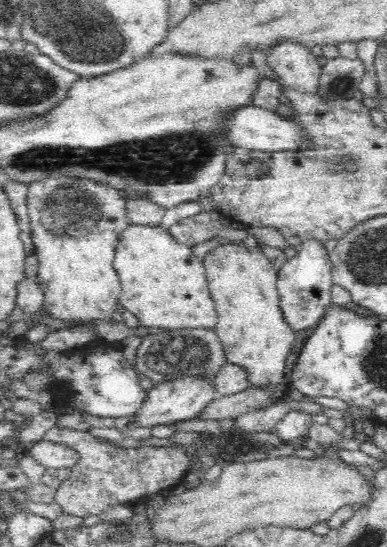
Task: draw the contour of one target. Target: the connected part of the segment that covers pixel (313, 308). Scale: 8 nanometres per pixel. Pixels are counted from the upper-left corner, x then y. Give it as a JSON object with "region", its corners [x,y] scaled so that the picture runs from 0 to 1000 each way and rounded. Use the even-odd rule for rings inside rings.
{"region":[[[793,433],[762,450],[762,468],[718,497],[713,525],[724,541],[729,576],[762,614],[822,596],[855,554],[855,523],[860,523],[860,477],[840,441],[824,433]]]}

